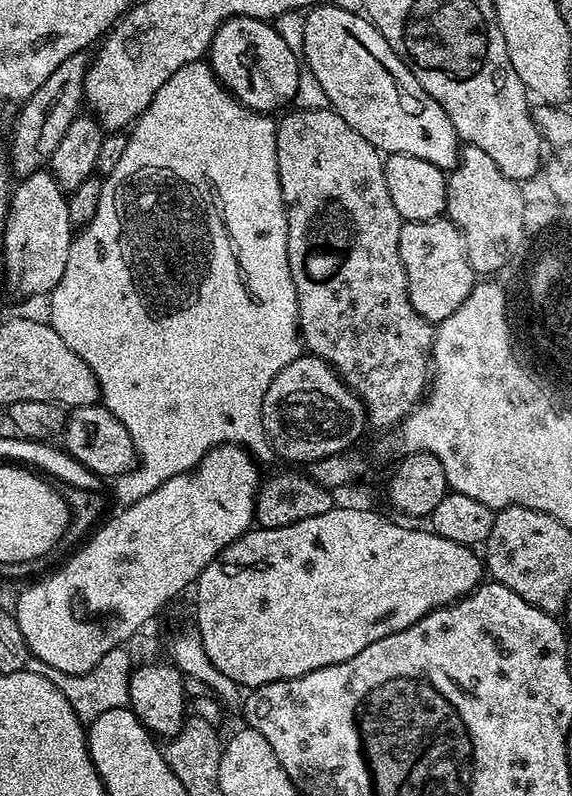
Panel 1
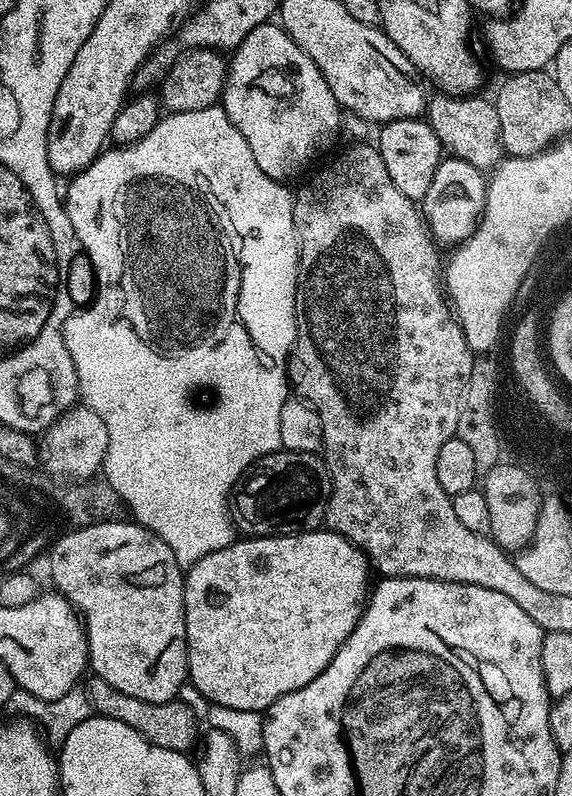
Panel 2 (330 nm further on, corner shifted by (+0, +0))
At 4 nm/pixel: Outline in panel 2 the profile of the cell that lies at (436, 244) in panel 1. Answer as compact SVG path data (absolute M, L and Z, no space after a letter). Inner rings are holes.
M454 155L441 159L438 170L434 170L434 182L430 182L430 190L426 190L422 201L422 215L429 233L441 245L454 246L465 240L483 215L486 192L486 176L481 169Z

